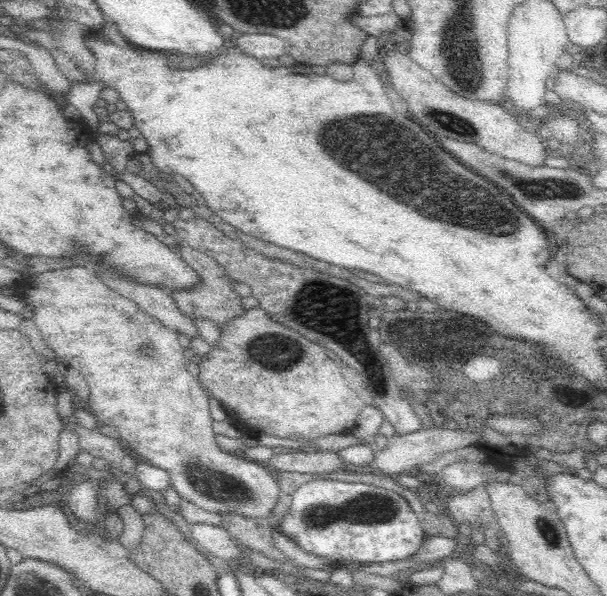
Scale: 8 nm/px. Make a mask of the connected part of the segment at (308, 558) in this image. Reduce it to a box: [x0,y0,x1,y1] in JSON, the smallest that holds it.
[272,528,337,572]

